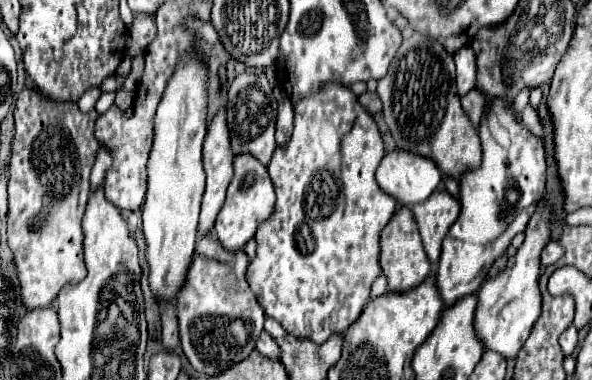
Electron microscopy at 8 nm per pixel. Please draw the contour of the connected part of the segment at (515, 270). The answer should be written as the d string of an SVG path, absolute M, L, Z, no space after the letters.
M540 202L536 206L536 212L532 214L526 230L524 230L524 244L518 248L516 256L512 256L506 264L506 268L496 276L482 284L478 290L478 306L476 306L476 334L484 342L486 348L502 354L504 358L514 358L524 340L530 334L532 324L540 316L540 290L538 290L538 278L540 278L540 252L550 242L550 220L552 220L552 206L548 202Z

